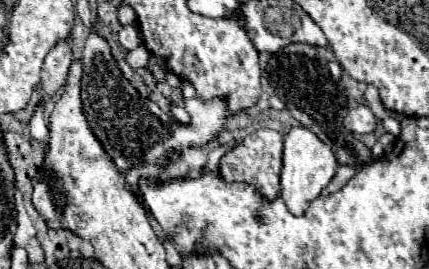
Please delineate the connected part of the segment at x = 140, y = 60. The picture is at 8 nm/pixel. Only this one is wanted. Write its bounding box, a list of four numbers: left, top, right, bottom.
[127,43,151,69]

